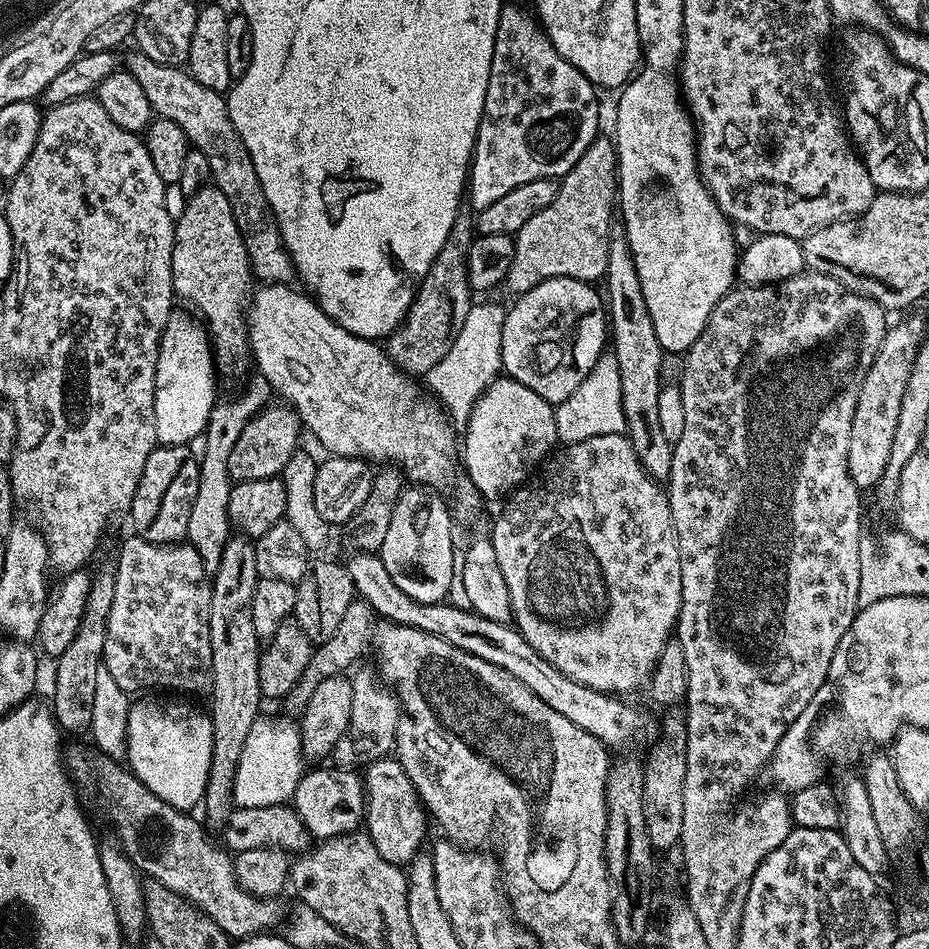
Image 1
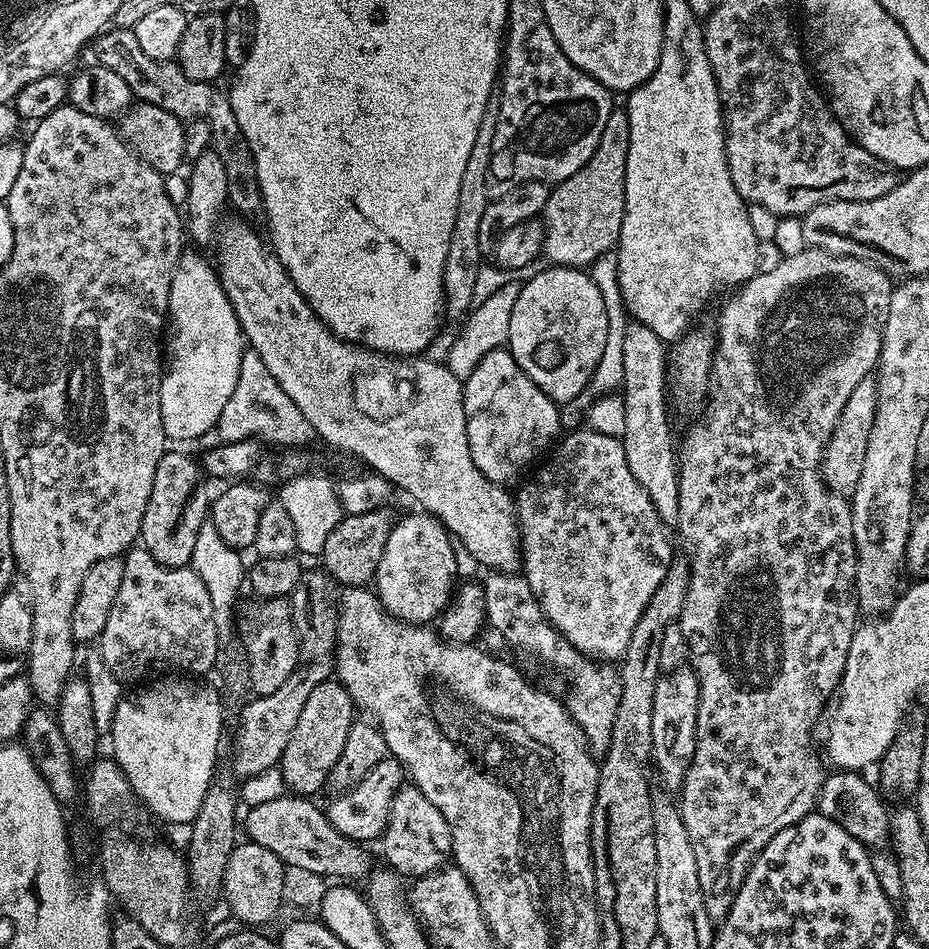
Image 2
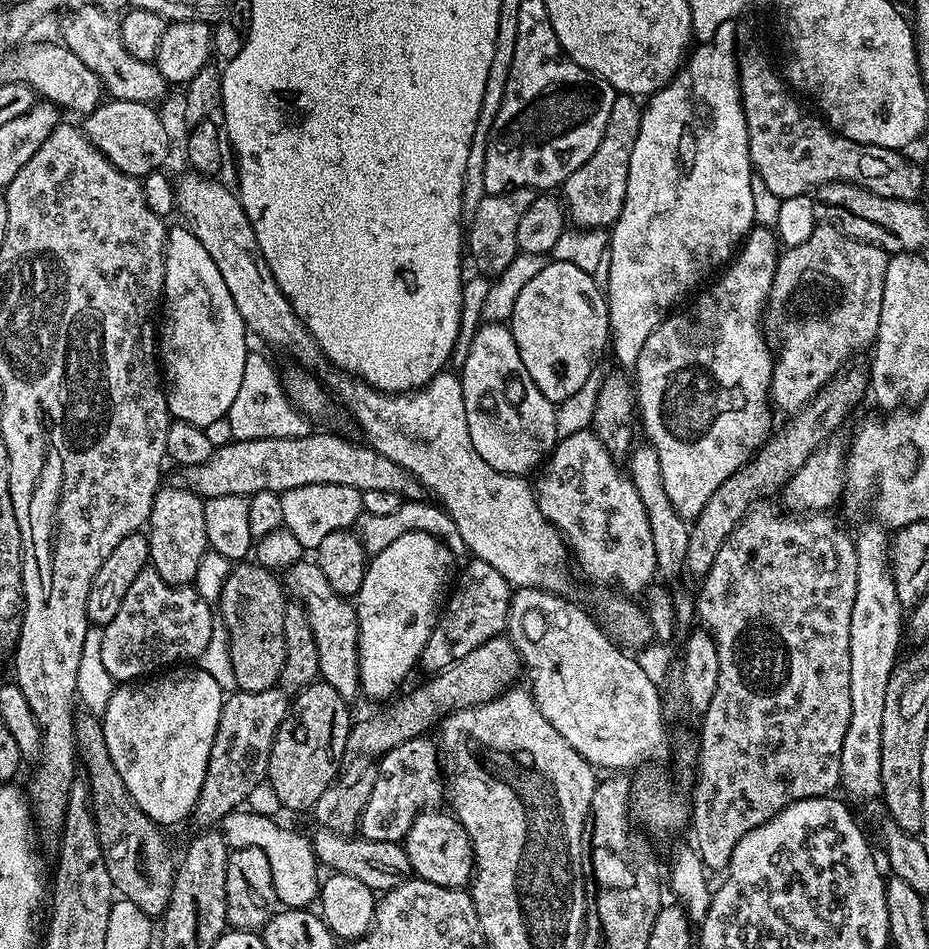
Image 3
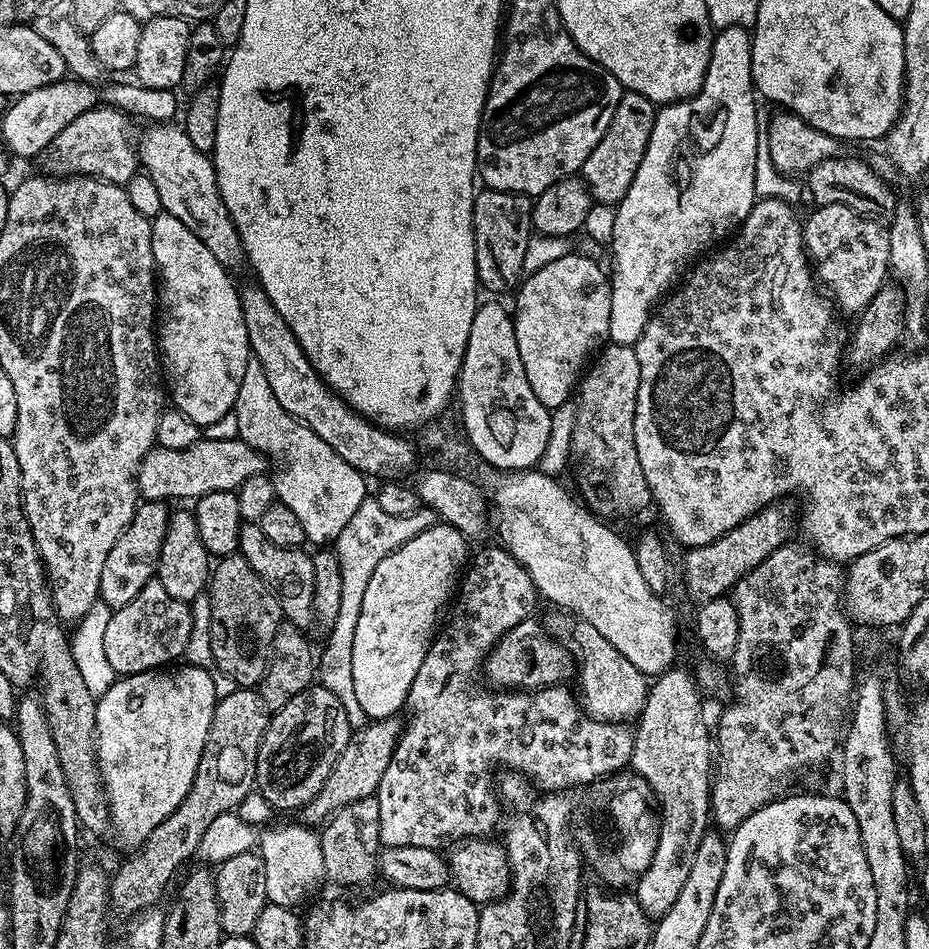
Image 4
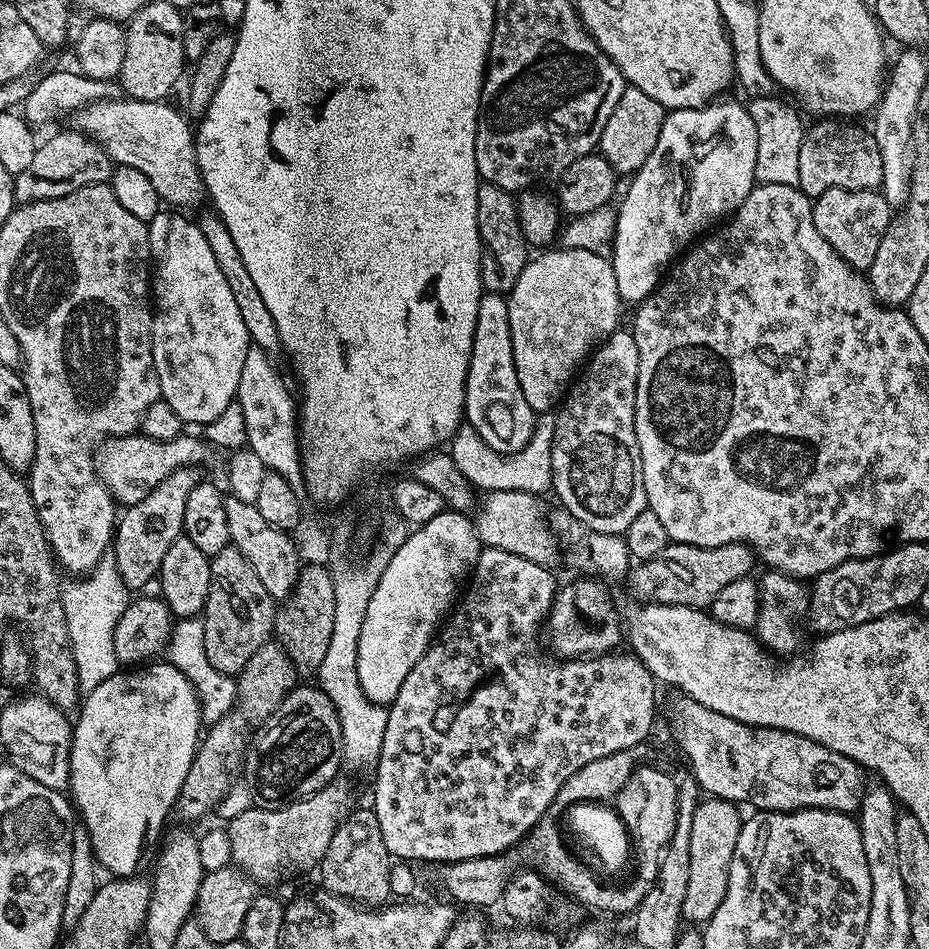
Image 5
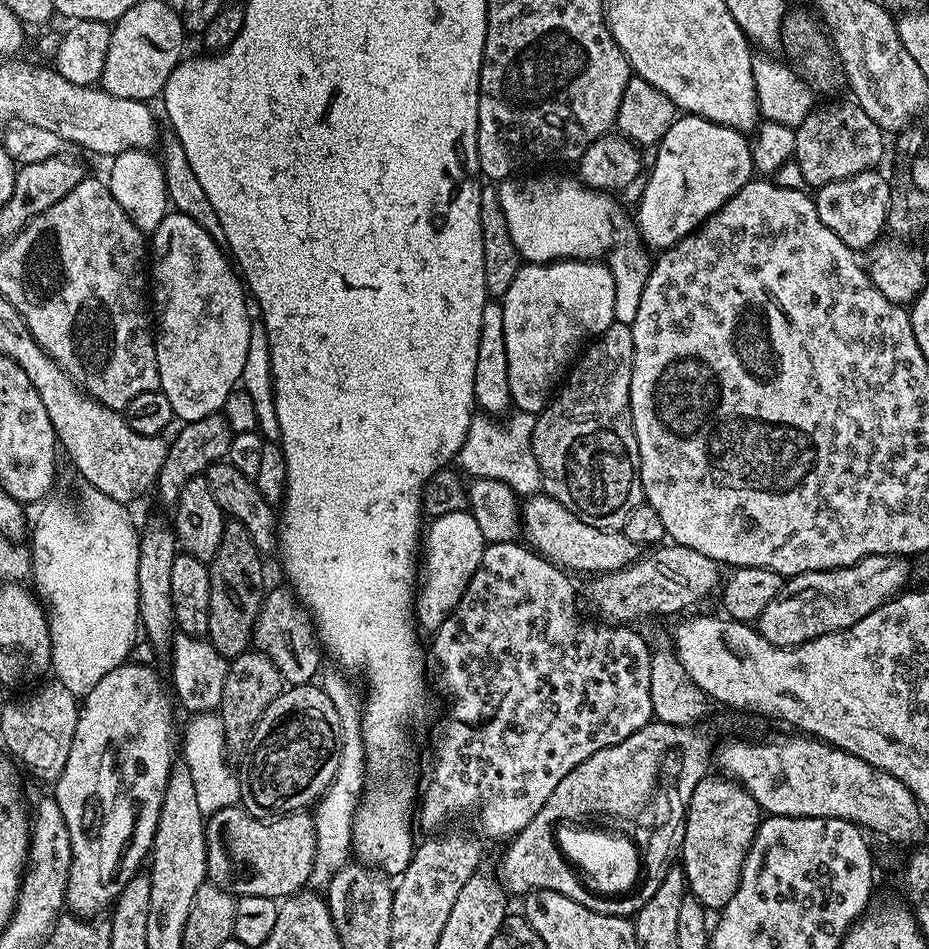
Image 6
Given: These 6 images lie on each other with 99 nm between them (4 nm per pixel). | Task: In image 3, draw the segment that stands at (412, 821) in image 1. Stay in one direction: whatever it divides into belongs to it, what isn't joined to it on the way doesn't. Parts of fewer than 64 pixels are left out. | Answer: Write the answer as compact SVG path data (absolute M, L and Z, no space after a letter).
M440 811L421 812L404 836L402 841L404 850L410 858L413 873L419 879L447 888L464 888L474 875L472 843L455 816L447 811L444 811L445 813Z

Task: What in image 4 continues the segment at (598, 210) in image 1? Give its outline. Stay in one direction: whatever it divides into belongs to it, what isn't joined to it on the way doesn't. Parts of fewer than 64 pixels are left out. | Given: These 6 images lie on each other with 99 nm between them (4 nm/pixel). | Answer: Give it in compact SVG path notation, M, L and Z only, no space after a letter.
M625 91L621 95L618 106L614 106L614 118L610 118L610 126L606 126L606 134L602 134L598 146L590 150L590 158L586 158L582 169L582 179L592 191L593 201L597 205L615 206L630 190L634 174L638 174L638 166L642 166L657 111L657 105L642 94Z

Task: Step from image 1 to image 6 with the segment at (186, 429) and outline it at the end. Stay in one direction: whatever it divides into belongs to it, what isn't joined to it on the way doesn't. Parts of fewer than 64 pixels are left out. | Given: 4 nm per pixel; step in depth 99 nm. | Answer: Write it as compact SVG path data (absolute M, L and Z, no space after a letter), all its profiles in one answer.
M175 210L169 211L158 230L150 236L150 296L154 301L156 319L154 339L159 391L170 398L172 415L177 421L197 420L220 412L227 396L241 383L246 350L250 350L250 326L254 323L253 317L248 315L245 295L245 285L225 249L216 244L214 238L194 222L194 218L186 218L186 214Z

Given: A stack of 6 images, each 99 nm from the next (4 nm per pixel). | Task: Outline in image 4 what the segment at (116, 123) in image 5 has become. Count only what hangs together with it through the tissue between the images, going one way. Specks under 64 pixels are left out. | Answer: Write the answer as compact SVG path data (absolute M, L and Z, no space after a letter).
M176 122L153 123L144 133L141 131L138 151L143 171L152 177L158 198L162 198L163 211L178 218L182 226L192 231L206 245L206 250L218 258L222 267L235 270L240 263L243 265L246 260L244 247L236 224L230 218L230 210L226 210L226 202L222 202L211 155L200 152Z

